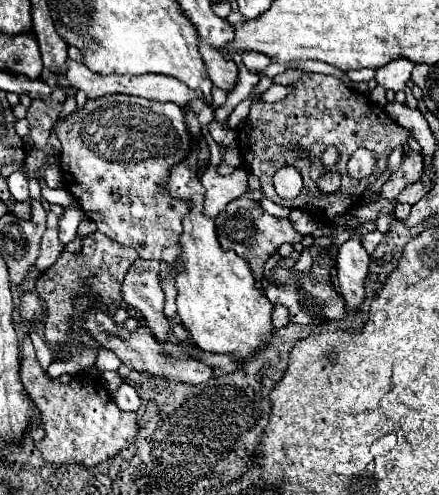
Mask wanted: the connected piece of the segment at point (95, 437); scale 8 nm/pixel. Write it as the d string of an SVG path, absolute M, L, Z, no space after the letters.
M27 334L22 342L22 362L20 362L20 378L40 410L42 428L46 436L36 444L44 458L52 464L84 464L96 466L128 446L138 432L136 412L124 412L116 406L112 396L104 390L102 382L92 380L88 374L74 376L72 384L64 386L58 380L52 380L40 368L34 346Z

